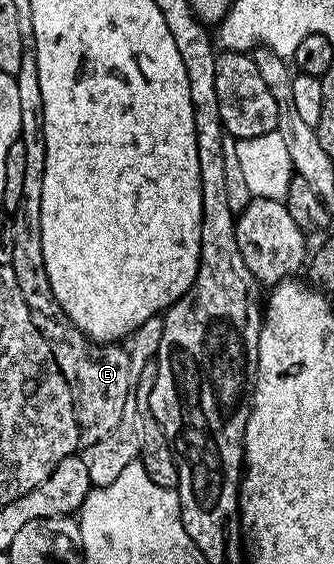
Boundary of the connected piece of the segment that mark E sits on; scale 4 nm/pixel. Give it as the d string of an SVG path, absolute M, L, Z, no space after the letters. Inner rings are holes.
M43 266L36 268L36 276L38 281L27 281L23 287L26 306L43 321L42 331L50 346L50 354L54 354L54 362L58 362L58 370L70 386L76 420L80 423L81 445L97 444L122 422L126 398L134 388L134 381L130 378L130 358L119 343L101 344L78 330L78 326L74 326L58 306Z

